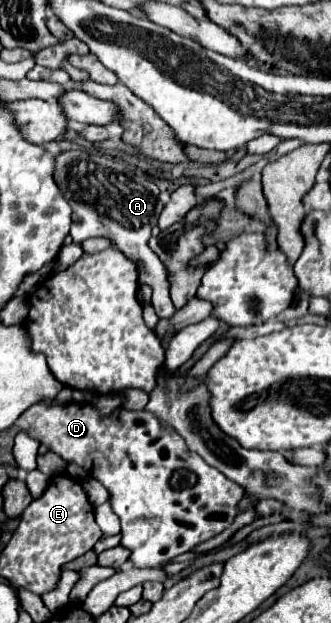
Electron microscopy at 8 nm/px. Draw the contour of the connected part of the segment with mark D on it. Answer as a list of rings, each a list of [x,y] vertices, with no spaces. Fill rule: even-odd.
[[[46,399],[24,411],[20,415],[20,425],[62,459],[74,461],[90,471],[90,475],[110,491],[112,509],[122,525],[120,545],[130,551],[128,561],[138,569],[164,567],[174,557],[220,535],[240,513],[238,505],[244,497],[244,489],[218,469],[212,469],[202,457],[196,457],[196,453],[188,453],[184,439],[170,429],[162,429],[152,413],[126,411],[124,415],[122,409],[116,409],[108,419],[100,419],[98,411],[86,403],[80,403],[80,407],[78,403],[52,405],[52,399]]]

